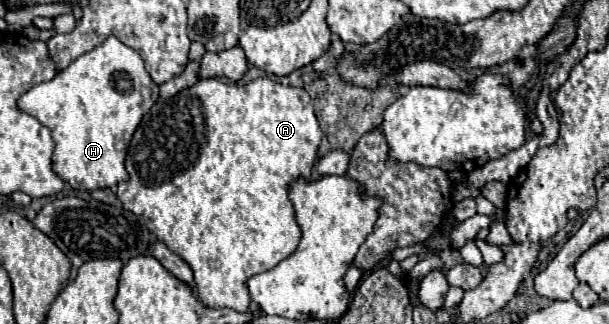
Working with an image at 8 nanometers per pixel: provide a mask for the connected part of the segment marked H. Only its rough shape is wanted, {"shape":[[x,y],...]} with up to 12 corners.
{"shape":[[110,36],[18,108],[52,130],[74,190],[128,180],[156,104],[136,50]]}

